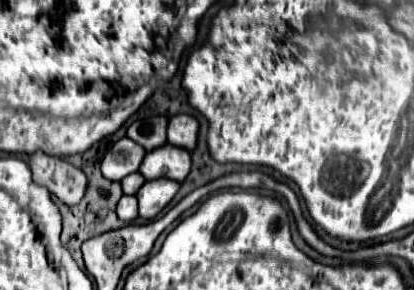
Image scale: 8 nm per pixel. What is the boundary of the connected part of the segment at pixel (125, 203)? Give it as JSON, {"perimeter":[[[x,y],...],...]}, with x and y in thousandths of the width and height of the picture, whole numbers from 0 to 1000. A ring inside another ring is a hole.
{"perimeter":[[[295,676],[280,724],[285,724],[280,738],[300,766],[319,766],[324,752],[333,752],[333,690],[329,690],[329,676]]]}

